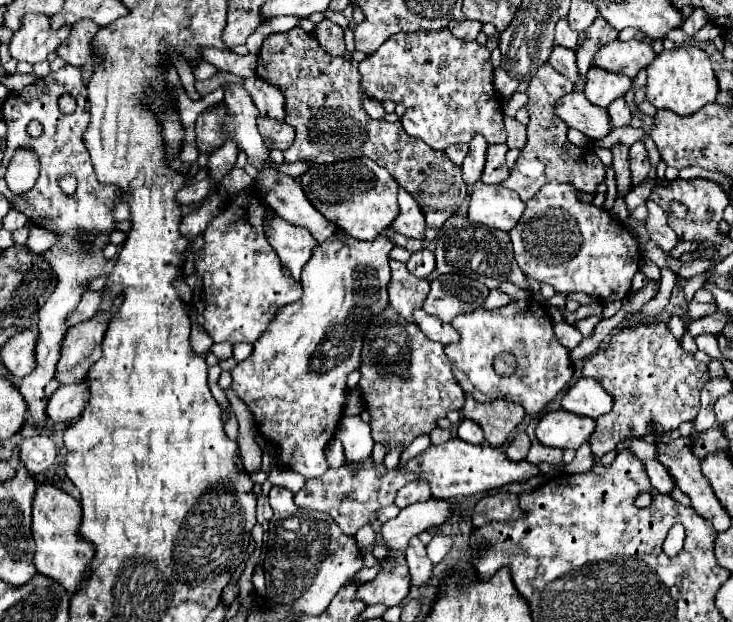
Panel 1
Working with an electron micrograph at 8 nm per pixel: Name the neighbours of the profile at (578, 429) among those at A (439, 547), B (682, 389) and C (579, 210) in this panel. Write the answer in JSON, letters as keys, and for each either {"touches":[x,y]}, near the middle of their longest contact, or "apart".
{"A":"apart","B":{"touches":[592,429]},"C":"apart"}

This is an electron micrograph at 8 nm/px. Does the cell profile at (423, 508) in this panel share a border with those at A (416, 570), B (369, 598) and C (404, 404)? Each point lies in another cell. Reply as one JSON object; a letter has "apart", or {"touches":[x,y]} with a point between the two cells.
{"A":{"touches":[409,541]},"B":{"touches":[395,548]},"C":"apart"}

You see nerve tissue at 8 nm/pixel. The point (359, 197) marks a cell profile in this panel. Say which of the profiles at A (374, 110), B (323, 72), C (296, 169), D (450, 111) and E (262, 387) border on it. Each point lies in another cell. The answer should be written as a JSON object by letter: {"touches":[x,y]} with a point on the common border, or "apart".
{"A":"apart","B":{"touches":[369,159]},"C":{"touches":[305,172]},"D":"apart","E":{"touches":[356,237]}}

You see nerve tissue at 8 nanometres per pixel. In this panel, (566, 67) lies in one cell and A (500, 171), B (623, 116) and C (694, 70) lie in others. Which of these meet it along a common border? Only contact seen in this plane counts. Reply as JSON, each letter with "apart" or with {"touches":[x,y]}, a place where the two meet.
{"A":"apart","B":"apart","C":"apart"}

